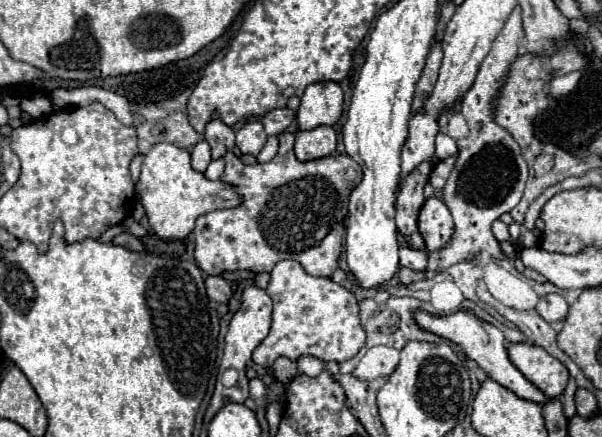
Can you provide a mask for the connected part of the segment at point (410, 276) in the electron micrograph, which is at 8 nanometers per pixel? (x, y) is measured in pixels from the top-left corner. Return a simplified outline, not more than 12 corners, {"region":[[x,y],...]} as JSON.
{"region":[[402,267],[398,271],[400,283],[410,285],[426,279],[424,271]]}

